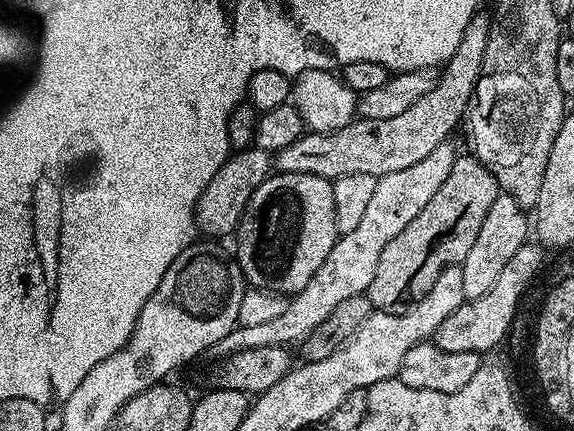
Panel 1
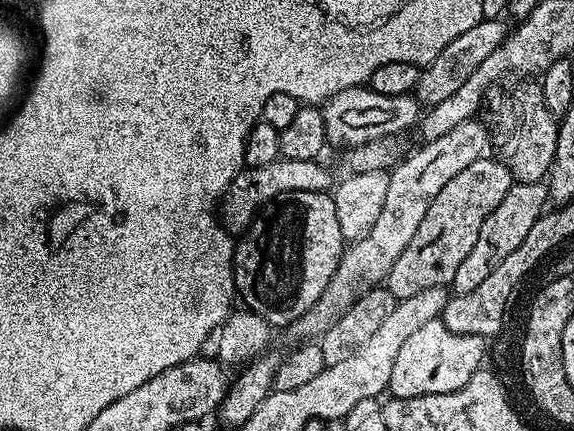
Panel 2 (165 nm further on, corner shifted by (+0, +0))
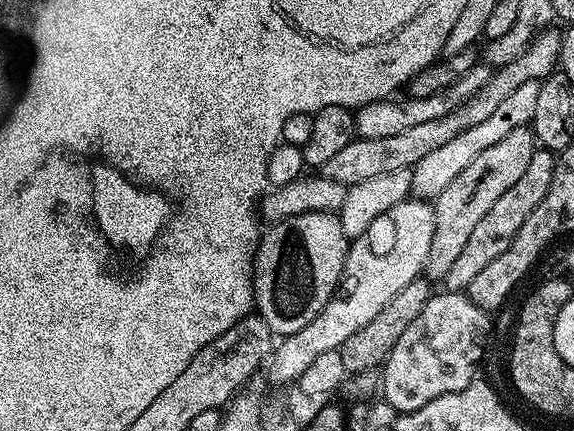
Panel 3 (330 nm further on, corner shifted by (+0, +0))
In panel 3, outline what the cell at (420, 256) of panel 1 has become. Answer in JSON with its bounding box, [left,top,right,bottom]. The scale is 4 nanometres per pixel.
[426,127,538,281]

